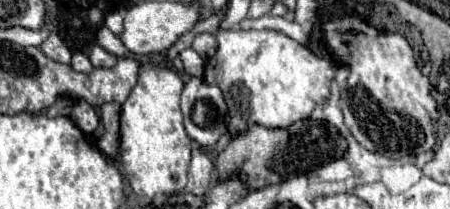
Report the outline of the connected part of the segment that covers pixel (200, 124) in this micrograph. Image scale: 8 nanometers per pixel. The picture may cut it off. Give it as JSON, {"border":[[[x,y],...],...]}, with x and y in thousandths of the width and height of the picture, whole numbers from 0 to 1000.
{"border":[[[424,368],[402,445],[402,531],[411,560],[411,627],[456,713],[469,713],[491,646],[500,646],[500,483],[491,426],[460,407],[442,368]]]}

